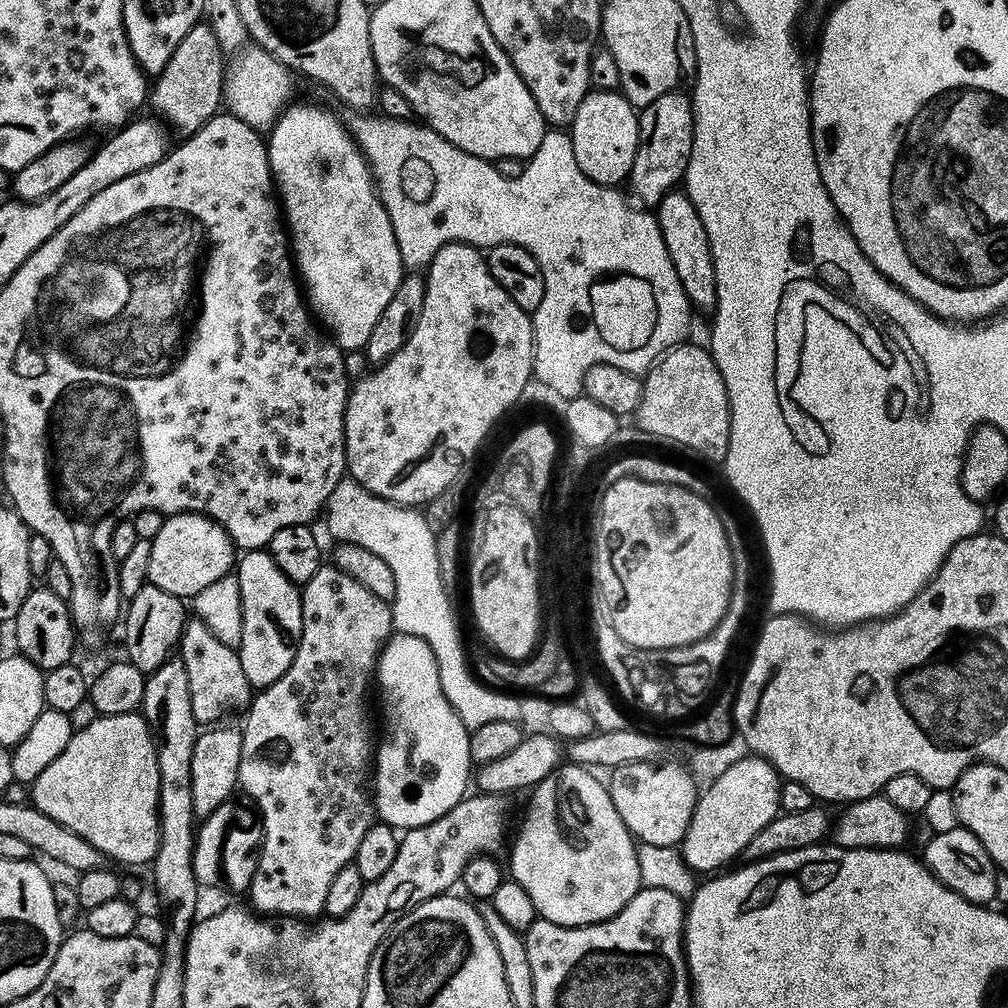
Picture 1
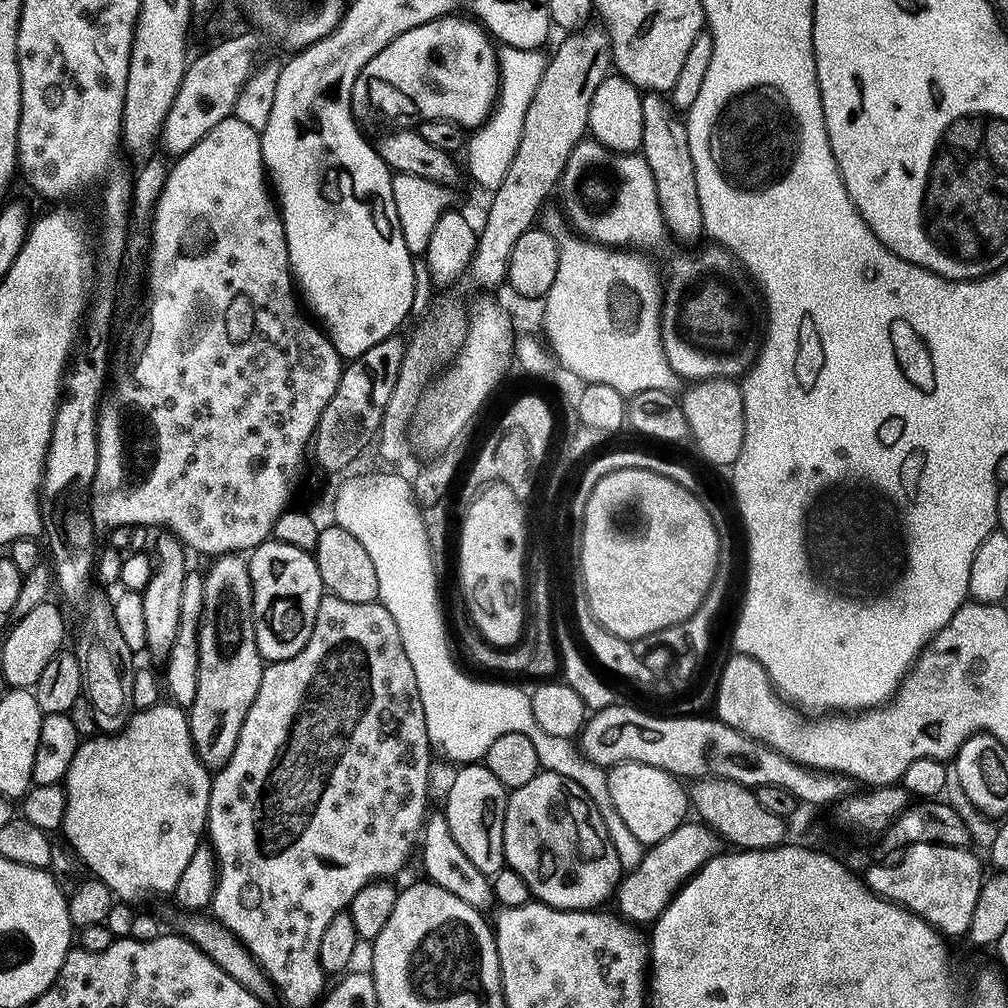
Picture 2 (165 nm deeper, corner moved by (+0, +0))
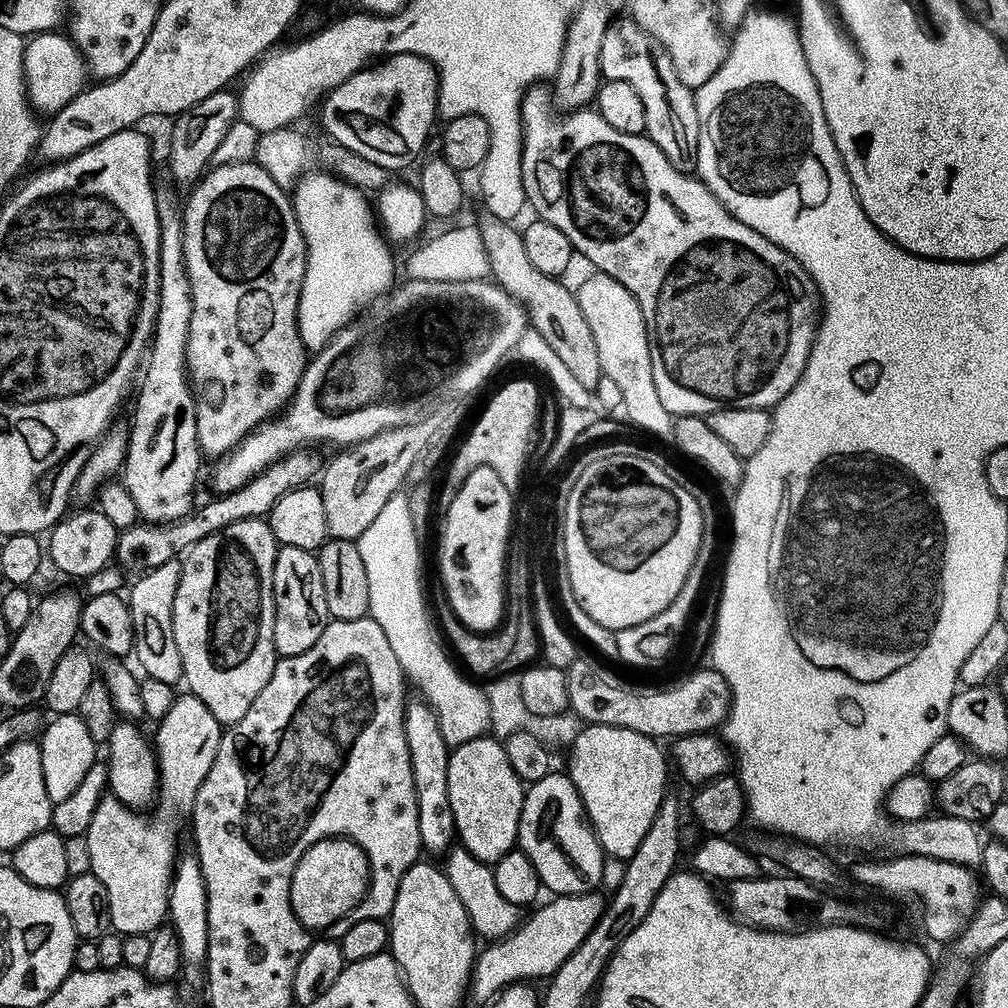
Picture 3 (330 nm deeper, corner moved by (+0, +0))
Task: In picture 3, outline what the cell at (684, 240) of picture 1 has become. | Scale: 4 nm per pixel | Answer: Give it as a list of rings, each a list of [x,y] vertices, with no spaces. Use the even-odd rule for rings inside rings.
[[[624,19],[612,23],[602,38],[600,75],[604,80],[630,82],[630,86],[638,90],[646,110],[644,132],[648,139],[654,141],[658,150],[662,150],[662,154],[679,172],[691,173],[696,166],[698,146],[698,110],[693,89],[678,82],[670,58],[658,47],[656,41],[647,36],[635,20]]]

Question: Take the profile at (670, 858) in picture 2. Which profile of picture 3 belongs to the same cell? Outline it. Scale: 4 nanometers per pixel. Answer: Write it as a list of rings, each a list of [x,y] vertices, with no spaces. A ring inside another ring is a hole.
[[[589,890],[579,892],[573,896],[553,895],[552,900],[548,900],[532,917],[525,919],[515,930],[508,933],[507,936],[489,943],[488,948],[479,949],[478,955],[475,957],[475,964],[472,967],[470,981],[470,996],[476,1000],[491,1001],[501,990],[517,982],[535,981],[535,976],[544,976],[550,978],[562,966],[562,962],[566,962],[566,958],[570,958],[570,954],[574,954],[574,950],[578,950],[578,946],[582,946],[582,942],[586,938],[586,934],[590,934],[590,930],[604,915],[606,907],[605,897],[600,897],[599,891]]]

